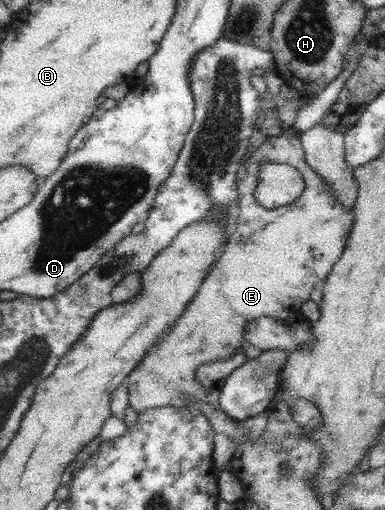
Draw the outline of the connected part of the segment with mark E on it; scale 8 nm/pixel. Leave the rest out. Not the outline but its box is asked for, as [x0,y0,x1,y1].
[126,130,355,415]

